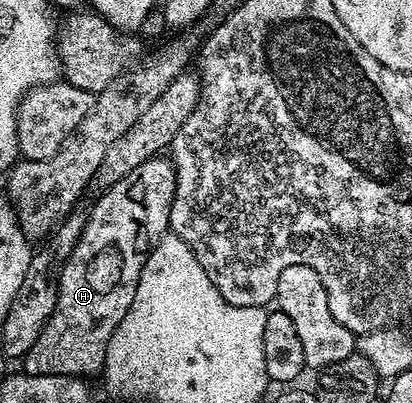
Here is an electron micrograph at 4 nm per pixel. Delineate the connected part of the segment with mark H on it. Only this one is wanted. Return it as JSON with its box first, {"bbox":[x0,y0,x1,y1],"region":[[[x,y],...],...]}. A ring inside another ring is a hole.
{"bbox":[23,156,177,376],"region":[[[158,156],[147,160],[143,164],[139,164],[139,168],[135,168],[131,172],[127,172],[127,176],[123,176],[123,180],[119,180],[114,186],[108,187],[104,191],[105,194],[93,206],[93,211],[88,211],[85,227],[79,236],[79,240],[75,244],[75,248],[71,252],[71,256],[66,260],[65,266],[61,269],[61,279],[57,282],[57,303],[55,304],[55,312],[47,320],[47,324],[43,328],[43,332],[39,332],[39,340],[35,340],[35,344],[30,348],[29,353],[23,359],[24,369],[34,374],[76,374],[78,376],[90,376],[89,374],[100,375],[105,369],[105,357],[107,356],[107,344],[111,340],[111,336],[115,332],[115,328],[119,328],[119,320],[123,320],[123,316],[127,316],[127,308],[131,308],[131,300],[135,300],[135,288],[139,284],[139,276],[143,264],[147,260],[147,256],[156,246],[157,241],[162,238],[169,230],[169,217],[171,216],[171,204],[175,196],[175,184],[177,183],[177,172],[172,161],[166,160],[164,157]]]}

